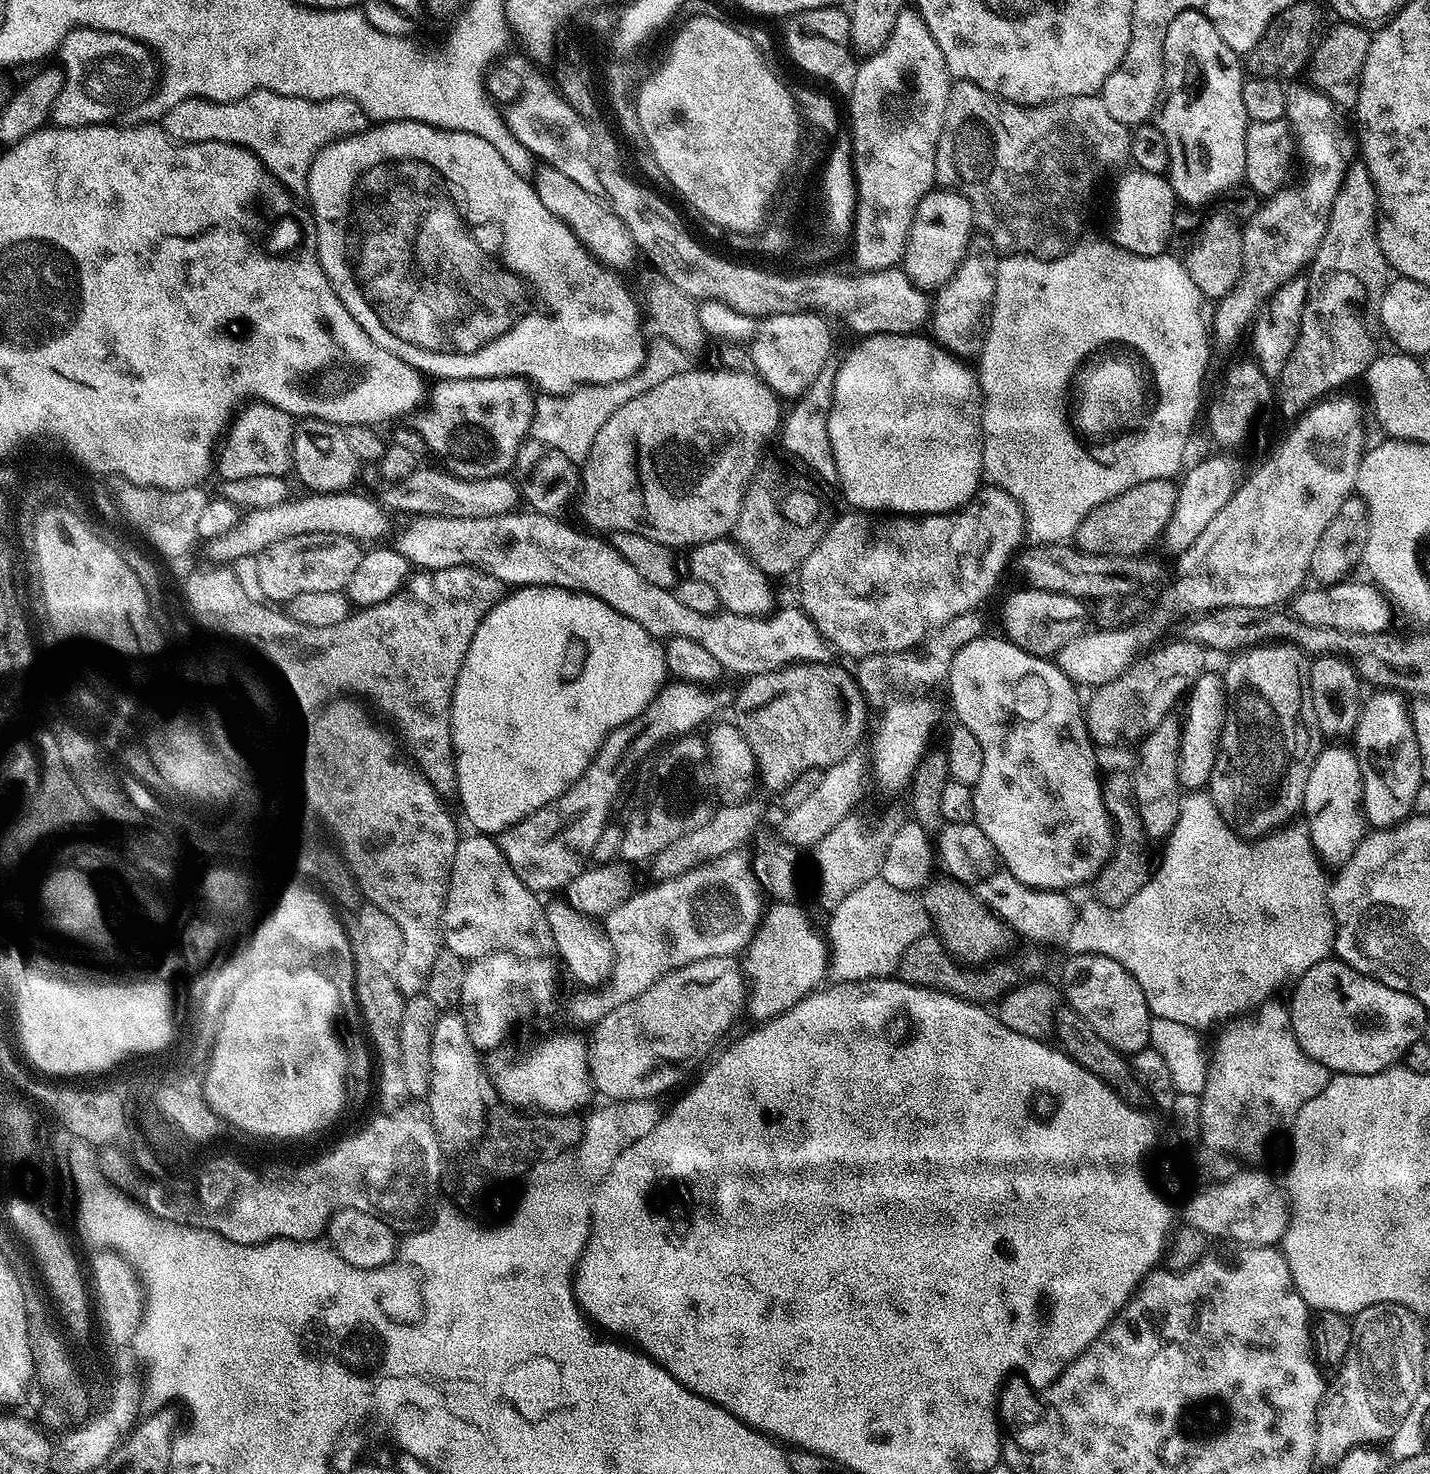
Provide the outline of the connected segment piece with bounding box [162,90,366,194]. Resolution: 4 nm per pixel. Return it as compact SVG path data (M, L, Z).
M257 90L240 100L231 100L219 104L216 100L189 98L174 102L170 110L162 117L162 127L173 140L186 144L201 144L207 140L222 140L227 144L241 144L250 149L264 164L265 168L284 185L289 193L307 193L308 171L312 160L321 148L343 138L364 130L366 117L364 111L353 100L344 96L335 96L329 100L307 100L297 96L283 96L277 92Z

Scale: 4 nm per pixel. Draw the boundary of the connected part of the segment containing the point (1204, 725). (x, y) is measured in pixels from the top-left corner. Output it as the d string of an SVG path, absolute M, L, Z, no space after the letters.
M1207 670L1201 673L1190 689L1192 705L1183 717L1183 740L1180 750L1180 783L1185 789L1200 790L1207 785L1214 770L1216 753L1220 750L1220 735L1224 729L1226 689L1224 677L1219 671Z

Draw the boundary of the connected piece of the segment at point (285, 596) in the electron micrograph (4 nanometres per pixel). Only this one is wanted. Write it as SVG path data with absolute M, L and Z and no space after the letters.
M311 532L300 536L302 550L293 548L290 542L279 540L274 542L267 550L261 552L256 565L258 566L258 592L265 601L276 602L280 600L286 602L305 590L314 592L344 592L350 582L350 577L354 575L354 570L358 570L358 562L361 558L362 548L359 543L350 538L338 538L338 534L324 534L321 532Z

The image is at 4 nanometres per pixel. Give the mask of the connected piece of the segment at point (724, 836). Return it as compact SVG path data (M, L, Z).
M751 804L733 805L715 809L708 824L672 842L655 855L651 863L655 879L660 882L679 879L683 873L696 868L699 864L741 849L744 846L742 844L755 834L762 820L762 810L758 806L750 806Z

